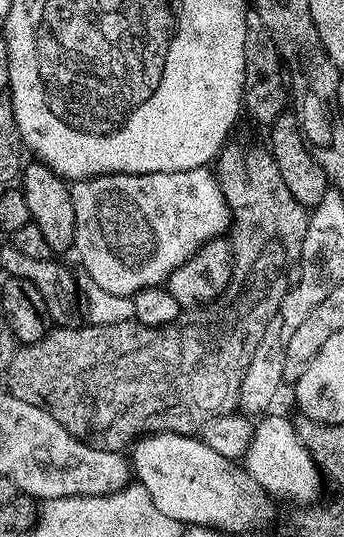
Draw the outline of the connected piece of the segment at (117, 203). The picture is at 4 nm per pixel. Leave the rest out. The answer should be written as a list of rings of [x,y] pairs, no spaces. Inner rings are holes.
[[[197,167],[187,171],[177,171],[176,173],[148,173],[147,175],[97,175],[91,179],[77,180],[71,186],[72,210],[76,213],[76,229],[74,230],[73,250],[78,251],[78,259],[82,262],[85,278],[90,279],[108,293],[133,296],[137,291],[143,291],[149,287],[161,287],[169,280],[177,267],[184,265],[184,261],[195,258],[203,250],[202,247],[209,239],[214,239],[217,235],[222,235],[232,223],[232,212],[230,206],[226,204],[224,193],[218,184],[217,174],[206,167]]]

